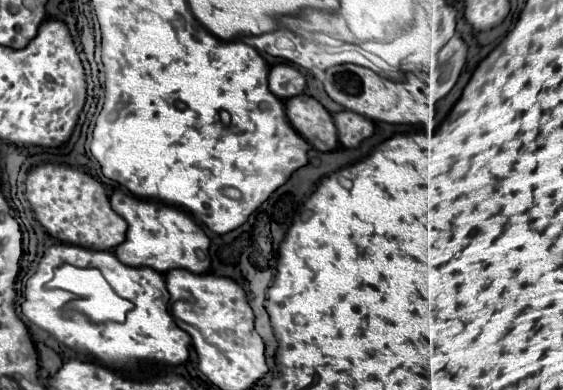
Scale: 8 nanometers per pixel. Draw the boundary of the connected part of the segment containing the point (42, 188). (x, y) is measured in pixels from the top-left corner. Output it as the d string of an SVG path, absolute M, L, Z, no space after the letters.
M41 164L27 174L25 186L35 218L53 238L91 250L111 250L125 240L125 220L111 208L103 184L93 176L65 164Z

